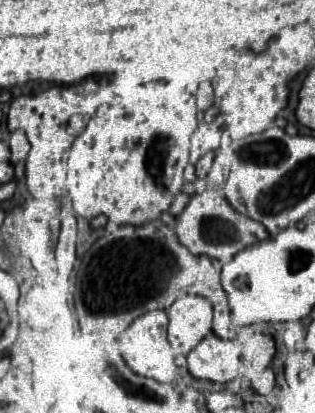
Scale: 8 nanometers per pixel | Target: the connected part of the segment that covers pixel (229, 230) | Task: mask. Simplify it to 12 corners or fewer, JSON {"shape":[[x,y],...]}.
{"shape":[[218,189],[192,195],[176,217],[190,253],[228,263],[268,237]]}

